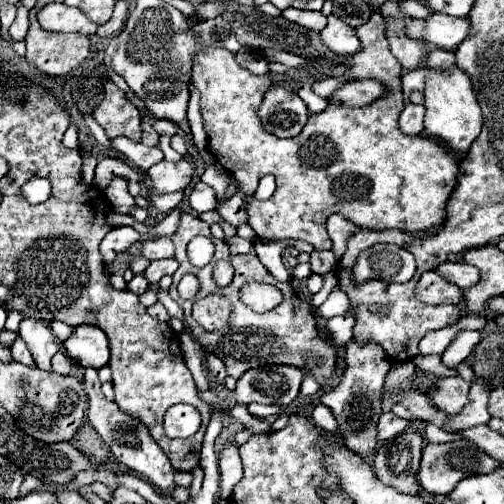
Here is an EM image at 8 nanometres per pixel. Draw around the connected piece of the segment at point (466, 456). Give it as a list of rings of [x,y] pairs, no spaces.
[[[460,439],[460,441],[450,441],[450,443],[428,443],[424,453],[422,453],[422,463],[418,471],[418,483],[428,491],[430,495],[448,495],[458,481],[462,481],[468,475],[484,475],[488,471],[494,471],[500,467],[496,459],[490,459],[488,453],[480,451],[472,441]]]

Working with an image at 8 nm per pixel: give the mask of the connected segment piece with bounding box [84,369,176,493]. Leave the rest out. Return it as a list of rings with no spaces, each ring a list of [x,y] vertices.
[[[86,369],[86,373],[84,373],[84,389],[86,389],[86,395],[88,395],[88,411],[86,411],[88,413],[88,421],[98,431],[98,435],[104,439],[104,443],[110,445],[112,453],[116,455],[116,459],[120,463],[124,463],[126,467],[138,471],[152,485],[156,485],[160,491],[170,493],[176,487],[174,473],[172,473],[174,469],[172,469],[168,457],[164,455],[164,451],[152,439],[148,427],[138,417],[122,413],[120,407],[116,407],[114,401],[108,401],[102,395],[102,391],[100,391],[100,379],[98,379],[98,371],[96,369]]]

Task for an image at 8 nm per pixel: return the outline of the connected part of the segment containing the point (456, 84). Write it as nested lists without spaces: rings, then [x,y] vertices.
[[[452,65],[446,71],[438,71],[432,67],[426,67],[426,85],[424,85],[424,105],[426,105],[426,117],[424,127],[430,137],[438,137],[442,143],[446,143],[450,149],[458,153],[466,153],[472,145],[472,141],[478,137],[482,127],[482,113],[480,105],[476,101],[476,95],[472,91],[472,83],[464,71],[460,71],[456,65]]]

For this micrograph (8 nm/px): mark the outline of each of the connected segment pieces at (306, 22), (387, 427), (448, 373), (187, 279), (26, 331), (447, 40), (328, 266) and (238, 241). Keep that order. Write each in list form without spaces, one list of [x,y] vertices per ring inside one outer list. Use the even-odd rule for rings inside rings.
[[[286,9],[282,13],[284,19],[292,21],[292,23],[298,23],[306,29],[312,29],[312,31],[322,31],[326,27],[326,17],[320,13],[320,11],[300,11],[300,9]]]
[[[384,413],[380,417],[380,423],[378,423],[378,441],[392,439],[392,437],[400,435],[406,427],[408,427],[408,421],[406,419],[396,417],[394,413]]]
[[[419,354],[412,359],[417,368],[431,372],[437,377],[451,377],[458,375],[456,369],[449,369],[442,364],[439,355],[422,355]]]
[[[192,273],[184,275],[182,281],[178,283],[178,293],[180,293],[182,299],[194,299],[194,295],[198,293],[198,289],[200,289],[200,281]]]
[[[22,319],[20,337],[26,341],[26,345],[36,361],[36,367],[44,369],[44,371],[52,371],[50,361],[52,361],[54,353],[58,351],[58,343],[56,343],[52,329],[44,321]]]
[[[430,13],[424,19],[424,39],[440,49],[454,51],[468,35],[470,21],[444,13]]]
[[[312,251],[310,265],[312,265],[312,271],[320,273],[320,275],[324,275],[328,271],[334,271],[338,267],[336,257],[334,257],[332,251]]]
[[[234,235],[232,239],[228,239],[226,243],[228,243],[228,247],[230,247],[230,253],[232,253],[232,255],[238,255],[238,253],[248,253],[248,251],[252,249],[252,241],[242,239],[242,237],[238,237],[238,235]]]

